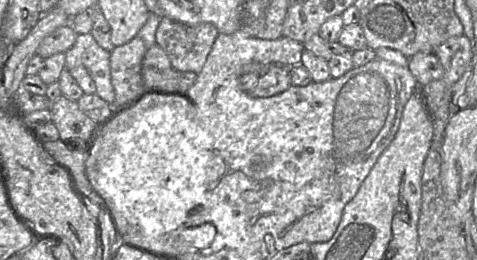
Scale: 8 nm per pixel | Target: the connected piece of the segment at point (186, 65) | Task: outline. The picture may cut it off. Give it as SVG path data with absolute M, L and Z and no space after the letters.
M164 17L155 39L175 70L199 74L218 34L210 23L189 25Z

